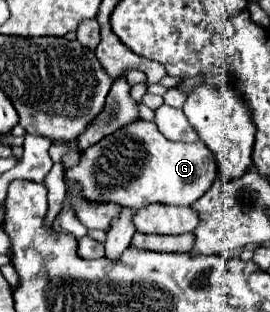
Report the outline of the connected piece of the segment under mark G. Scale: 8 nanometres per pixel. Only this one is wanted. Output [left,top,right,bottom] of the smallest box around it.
[65,121,217,211]

